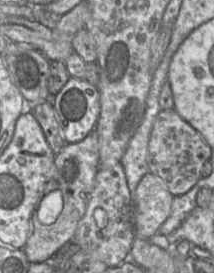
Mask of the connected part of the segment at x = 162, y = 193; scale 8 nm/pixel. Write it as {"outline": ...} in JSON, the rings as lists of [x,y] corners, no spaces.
{"outline":[[[147,173],[142,177],[133,197],[136,238],[149,239],[158,232],[171,213],[173,198],[160,177],[152,173]]]}

